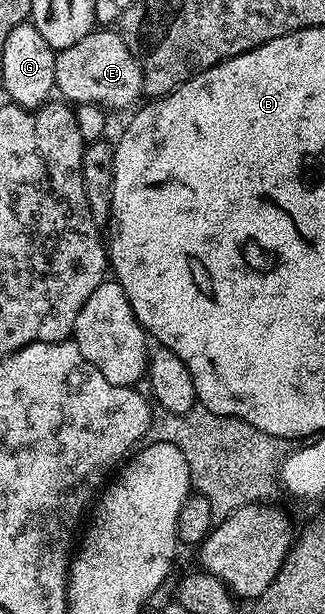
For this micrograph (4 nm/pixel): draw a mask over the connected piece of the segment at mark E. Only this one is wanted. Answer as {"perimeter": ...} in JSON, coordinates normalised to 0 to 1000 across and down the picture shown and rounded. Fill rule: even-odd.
{"perimeter":[[[305,44],[262,57],[262,64],[237,64],[225,77],[172,85],[169,142],[178,156],[194,156],[185,160],[231,171],[302,171],[320,181],[400,179],[418,169],[412,164],[443,156],[440,109],[409,83],[397,83],[375,52]]]}

